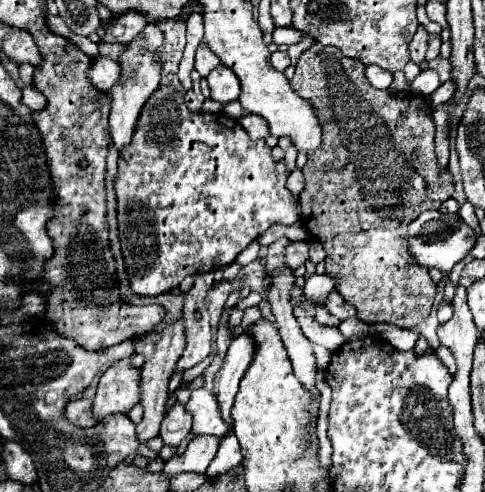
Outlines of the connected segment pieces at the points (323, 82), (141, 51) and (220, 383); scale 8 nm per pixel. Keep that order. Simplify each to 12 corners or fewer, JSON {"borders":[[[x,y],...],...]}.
{"borders":[[[315,42],[301,220],[367,324],[437,286],[403,228],[455,192],[427,98]],[[149,22],[119,56],[109,90],[111,138],[131,142],[161,80],[163,32]],[[249,332],[229,346],[215,376],[221,414],[231,426],[233,398],[257,344]]]}

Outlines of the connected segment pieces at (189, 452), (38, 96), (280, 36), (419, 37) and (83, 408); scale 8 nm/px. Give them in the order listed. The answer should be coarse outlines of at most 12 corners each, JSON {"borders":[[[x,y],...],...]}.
{"borders":[[[195,436],[187,450],[165,462],[163,472],[205,474],[219,438]],[[35,86],[23,90],[23,102],[33,112],[45,108],[47,98]],[[275,28],[275,44],[297,44],[303,34],[297,28]],[[419,24],[409,52],[415,64],[425,62],[429,32]],[[71,400],[67,418],[81,428],[93,428],[91,400]]]}

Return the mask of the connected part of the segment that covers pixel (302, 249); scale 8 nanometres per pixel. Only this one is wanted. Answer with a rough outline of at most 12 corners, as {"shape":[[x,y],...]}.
{"shape":[[307,242],[285,250],[285,264],[295,268],[309,260]]}

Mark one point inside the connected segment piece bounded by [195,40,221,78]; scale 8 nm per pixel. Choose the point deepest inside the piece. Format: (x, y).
(205, 61)

